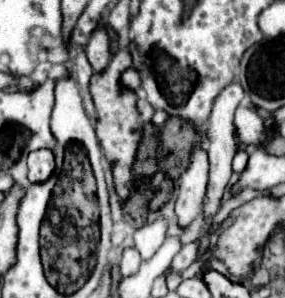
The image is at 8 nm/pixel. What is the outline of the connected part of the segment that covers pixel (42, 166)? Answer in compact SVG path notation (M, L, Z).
M40 148L28 154L28 180L30 182L48 180L52 170L54 170L54 156L50 150Z

